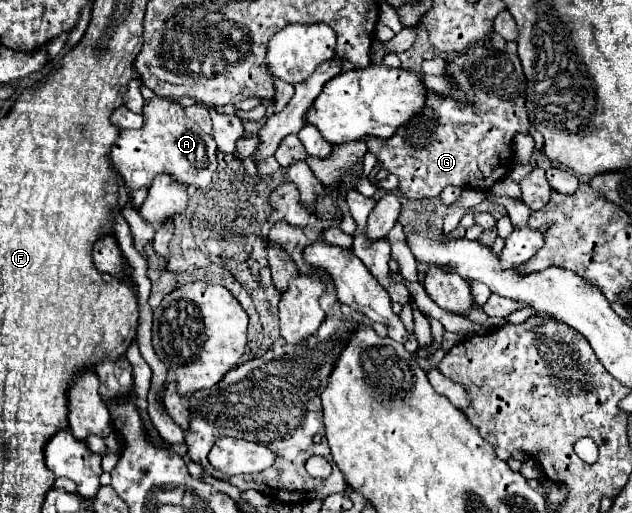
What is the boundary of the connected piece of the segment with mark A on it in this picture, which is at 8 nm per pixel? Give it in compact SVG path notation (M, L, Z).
M152 98L144 102L144 126L138 130L122 130L120 138L112 148L112 164L122 174L126 186L134 192L140 188L150 188L156 176L168 174L188 188L206 188L212 174L218 168L216 154L218 148L214 138L206 134L198 124L186 118L184 108L168 98Z

